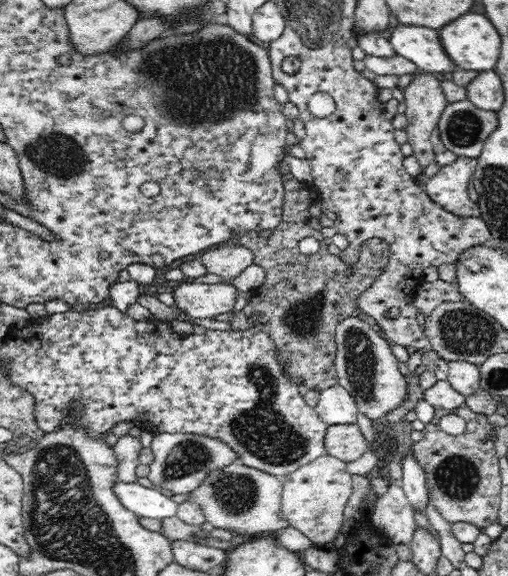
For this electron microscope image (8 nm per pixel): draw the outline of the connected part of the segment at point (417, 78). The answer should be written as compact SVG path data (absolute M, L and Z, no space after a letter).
M420 71L411 80L410 84L403 90L406 103L405 117L408 120L408 125L405 127L407 132L407 142L412 146L413 155L419 159L422 171L425 167L435 161L435 154L432 150L430 142L430 133L434 131L441 119L442 113L448 105L448 100L442 92L440 81L430 72Z

